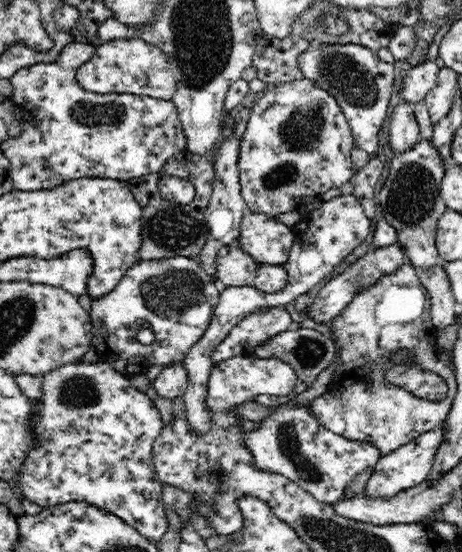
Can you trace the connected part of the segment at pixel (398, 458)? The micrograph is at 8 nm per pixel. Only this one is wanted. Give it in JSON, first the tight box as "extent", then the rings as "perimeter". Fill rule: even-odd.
{"extent":[363,424,444,498],"perimeter":[[[441,424],[433,430],[423,432],[421,436],[411,440],[408,445],[400,446],[399,449],[393,450],[393,453],[382,456],[374,467],[375,470],[371,473],[363,493],[371,495],[372,498],[389,498],[401,490],[407,490],[427,480],[443,439],[444,425]]]}

